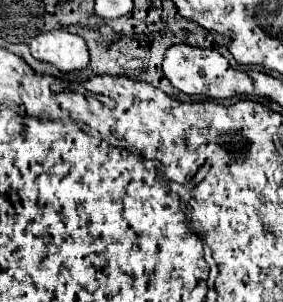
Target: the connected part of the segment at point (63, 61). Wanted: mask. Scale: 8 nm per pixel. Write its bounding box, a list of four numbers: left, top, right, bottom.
[29,30,89,72]

